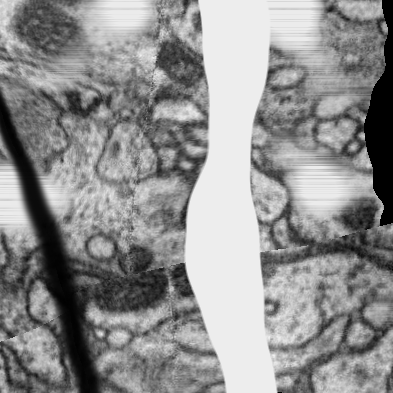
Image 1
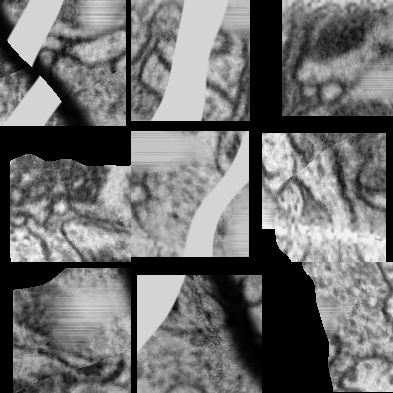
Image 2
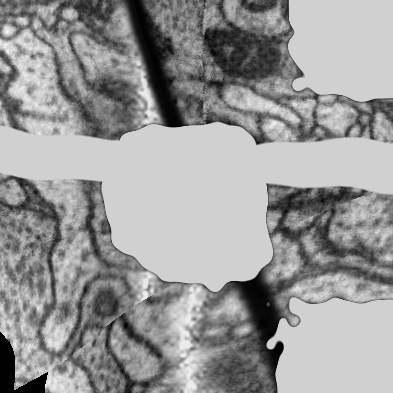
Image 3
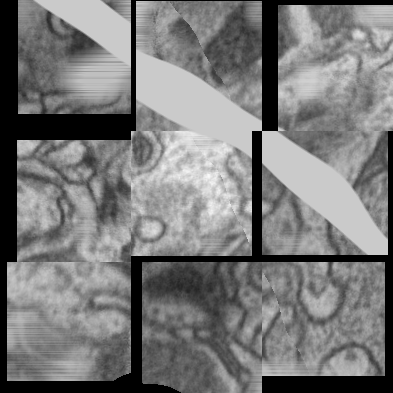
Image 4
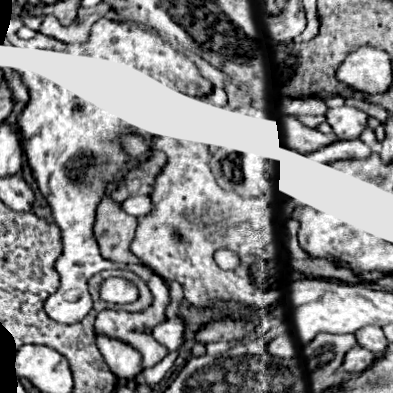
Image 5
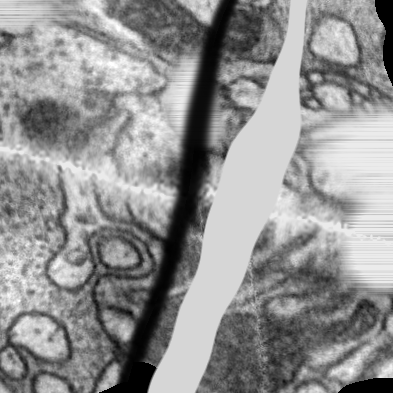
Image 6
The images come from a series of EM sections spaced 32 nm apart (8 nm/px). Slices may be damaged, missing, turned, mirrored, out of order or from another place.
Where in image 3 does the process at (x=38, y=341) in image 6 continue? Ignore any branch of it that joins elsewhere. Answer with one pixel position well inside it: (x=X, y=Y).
(x=69, y=385)

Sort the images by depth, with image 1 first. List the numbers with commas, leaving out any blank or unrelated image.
1, 2, 3, 4, 5, 6

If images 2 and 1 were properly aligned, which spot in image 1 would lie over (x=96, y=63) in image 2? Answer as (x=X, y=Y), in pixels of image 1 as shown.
(x=366, y=21)

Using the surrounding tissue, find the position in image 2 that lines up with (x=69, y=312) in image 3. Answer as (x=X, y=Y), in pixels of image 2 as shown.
(x=142, y=32)

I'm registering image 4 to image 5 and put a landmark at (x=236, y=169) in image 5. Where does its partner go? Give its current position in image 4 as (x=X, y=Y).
(x=138, y=153)

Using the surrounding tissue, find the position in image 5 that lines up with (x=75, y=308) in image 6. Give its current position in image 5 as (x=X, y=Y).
(x=75, y=341)

